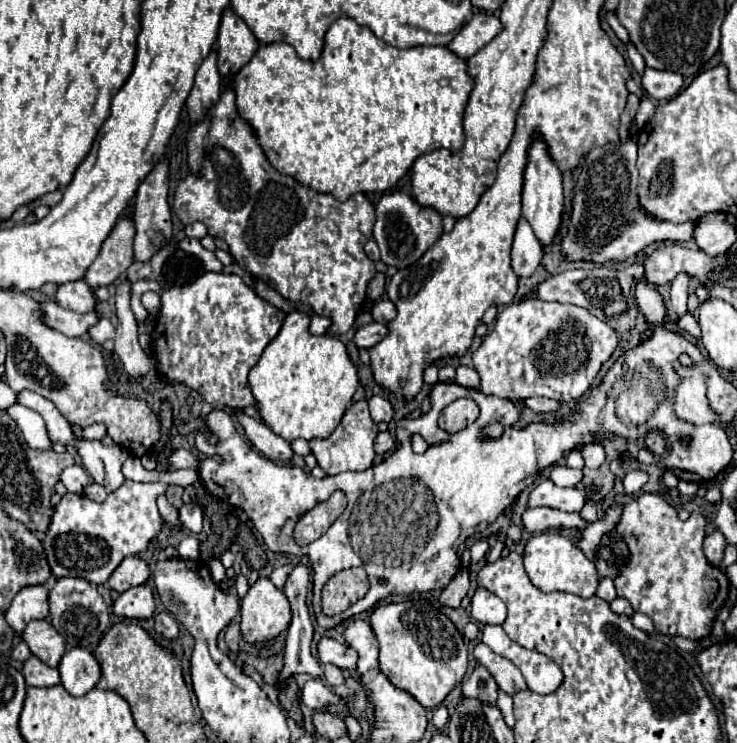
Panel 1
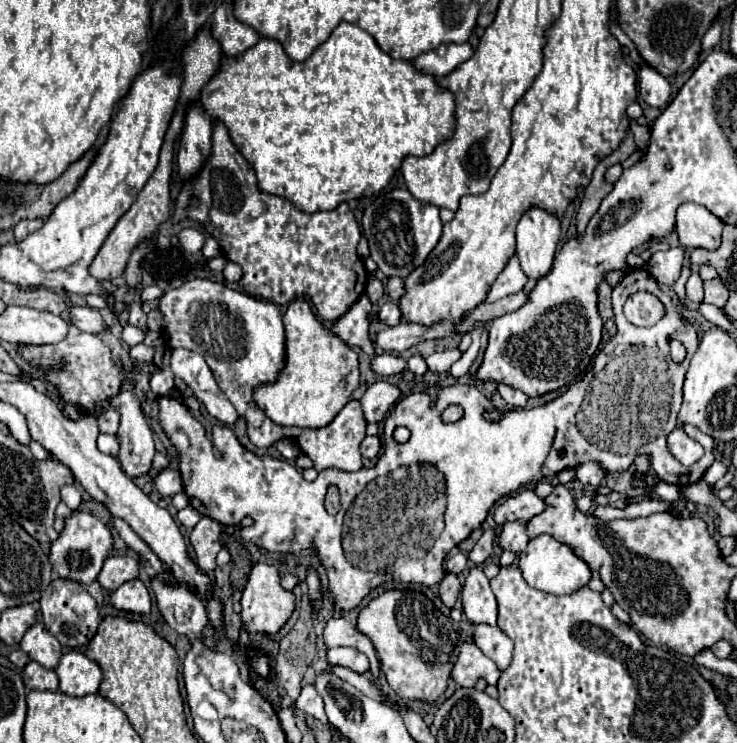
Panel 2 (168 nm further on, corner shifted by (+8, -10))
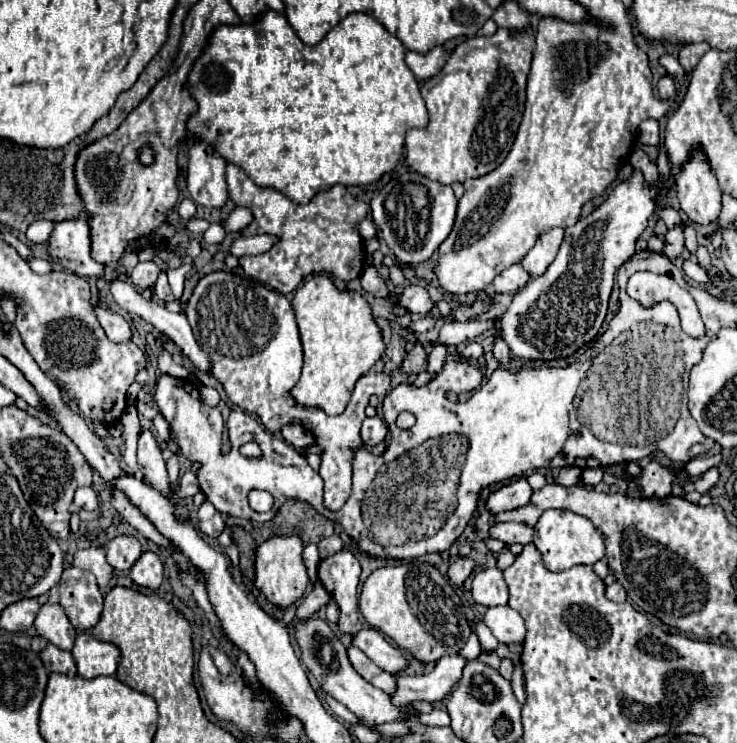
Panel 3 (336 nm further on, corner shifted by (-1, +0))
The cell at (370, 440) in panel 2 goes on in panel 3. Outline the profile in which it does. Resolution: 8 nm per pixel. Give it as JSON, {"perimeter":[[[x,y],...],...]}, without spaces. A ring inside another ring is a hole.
{"perimeter":[[[374,416],[374,418],[366,418],[362,422],[360,436],[362,436],[362,440],[364,440],[366,446],[376,446],[376,444],[380,444],[386,438],[386,432],[388,432],[386,422],[382,418]]]}

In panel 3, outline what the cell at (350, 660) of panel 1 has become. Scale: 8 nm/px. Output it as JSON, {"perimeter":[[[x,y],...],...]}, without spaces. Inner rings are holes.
{"perimeter":[[[374,628],[354,634],[352,646],[360,648],[370,660],[374,660],[374,664],[378,664],[382,670],[388,670],[390,674],[396,674],[406,666],[404,654],[390,642],[386,642],[386,638]]]}

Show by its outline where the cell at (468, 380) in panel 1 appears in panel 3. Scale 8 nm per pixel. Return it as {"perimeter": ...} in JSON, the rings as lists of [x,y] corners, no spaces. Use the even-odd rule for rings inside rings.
{"perimeter":[[[512,264],[510,268],[506,268],[504,272],[500,272],[494,282],[492,282],[492,288],[496,294],[502,294],[502,292],[518,292],[520,288],[524,288],[530,280],[530,274],[522,268],[522,264]]]}

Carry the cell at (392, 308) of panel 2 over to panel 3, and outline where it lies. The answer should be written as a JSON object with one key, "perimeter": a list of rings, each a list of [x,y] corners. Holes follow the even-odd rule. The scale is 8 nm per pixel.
{"perimeter":[[[408,284],[402,288],[400,292],[400,298],[398,298],[398,304],[408,310],[410,314],[428,314],[434,306],[434,302],[430,300],[428,292],[424,286],[420,284]]]}

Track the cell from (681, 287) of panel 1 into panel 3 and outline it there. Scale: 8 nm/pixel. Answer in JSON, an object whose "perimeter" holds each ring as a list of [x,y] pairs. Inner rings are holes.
{"perimeter":[[[682,228],[668,230],[662,254],[670,260],[676,260],[676,258],[682,258],[682,252],[684,252],[684,232],[682,232]]]}

